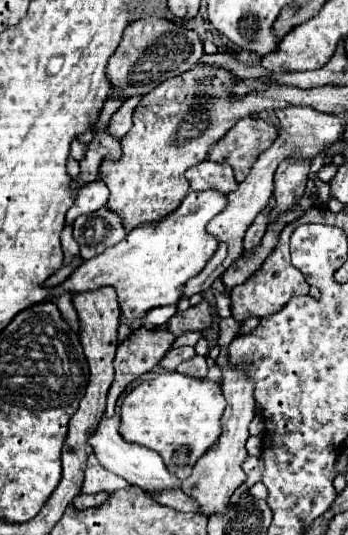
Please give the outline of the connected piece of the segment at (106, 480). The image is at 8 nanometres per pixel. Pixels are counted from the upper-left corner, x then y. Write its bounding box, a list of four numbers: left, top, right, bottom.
[83,453,131,495]

